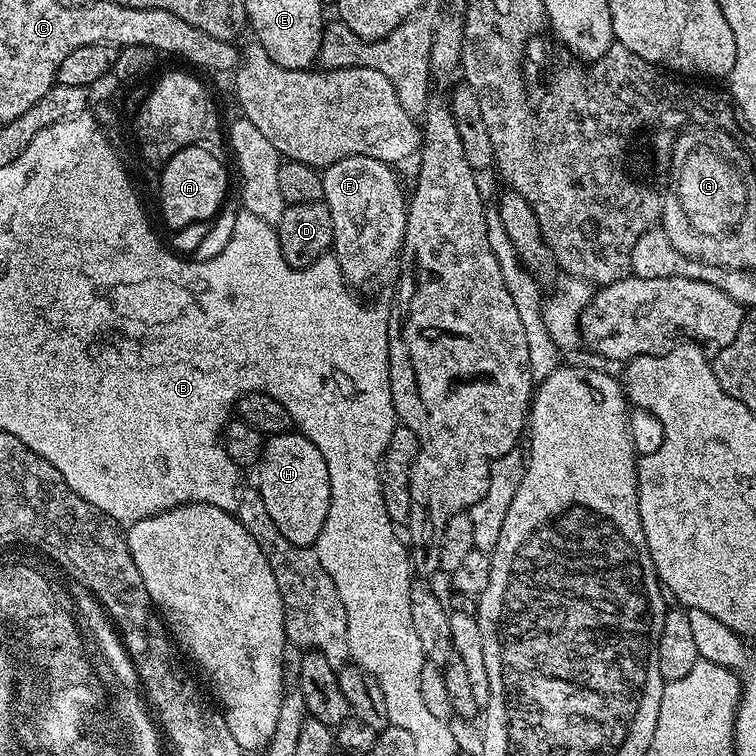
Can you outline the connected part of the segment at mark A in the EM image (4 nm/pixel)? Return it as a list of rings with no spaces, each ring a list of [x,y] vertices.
[[[192,144],[178,150],[159,169],[160,216],[168,228],[188,228],[191,224],[211,221],[226,203],[228,172],[224,164],[211,152],[211,147]]]

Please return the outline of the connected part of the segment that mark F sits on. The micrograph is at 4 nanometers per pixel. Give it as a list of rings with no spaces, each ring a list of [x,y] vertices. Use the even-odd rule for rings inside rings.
[[[346,156],[323,169],[324,198],[332,219],[332,247],[338,266],[349,285],[364,284],[372,280],[388,263],[397,259],[406,234],[406,192],[400,189],[396,176],[389,165],[365,156]]]

